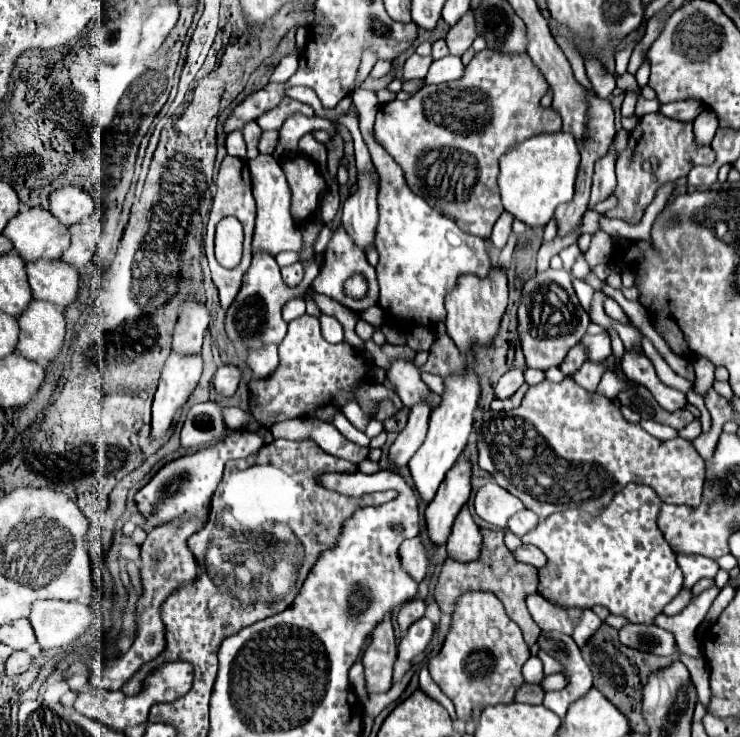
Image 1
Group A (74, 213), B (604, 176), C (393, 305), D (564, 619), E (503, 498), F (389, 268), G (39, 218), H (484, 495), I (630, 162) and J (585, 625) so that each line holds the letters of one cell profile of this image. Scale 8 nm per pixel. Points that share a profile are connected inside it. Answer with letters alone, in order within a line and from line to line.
A
B
C F
D
E H
G
I
J

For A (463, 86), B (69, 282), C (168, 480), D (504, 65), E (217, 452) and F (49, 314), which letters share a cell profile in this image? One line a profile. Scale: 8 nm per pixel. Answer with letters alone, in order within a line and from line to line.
A D
B
C E
F

